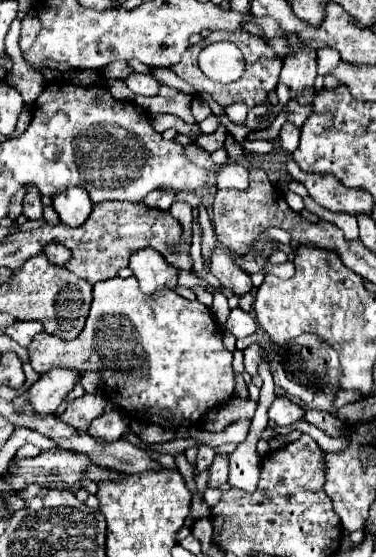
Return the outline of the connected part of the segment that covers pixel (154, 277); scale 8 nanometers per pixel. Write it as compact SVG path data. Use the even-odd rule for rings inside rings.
M153 248L133 252L129 268L133 270L135 278L139 280L141 292L145 292L145 294L153 294L161 288L173 290L177 286L179 272L173 266L169 266L163 260L163 256Z

